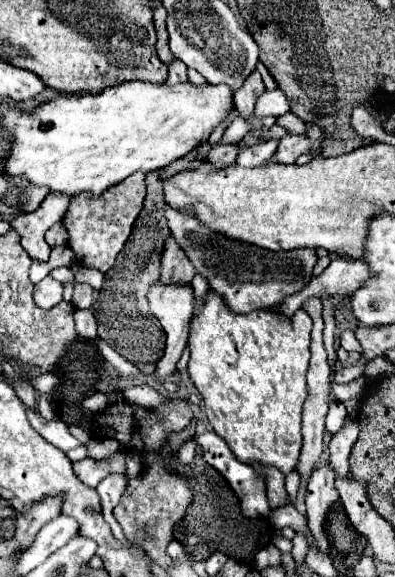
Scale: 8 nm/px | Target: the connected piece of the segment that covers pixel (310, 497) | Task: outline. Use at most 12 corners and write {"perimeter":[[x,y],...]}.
{"perimeter":[[329,464],[307,484],[307,526],[319,552],[329,554],[325,518],[339,500]]}

